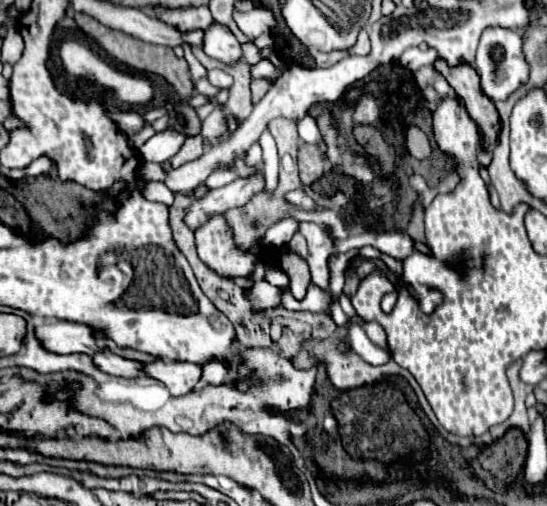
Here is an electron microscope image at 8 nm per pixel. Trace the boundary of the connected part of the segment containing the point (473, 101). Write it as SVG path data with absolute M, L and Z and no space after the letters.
M455 66L445 70L445 78L463 100L471 120L477 124L483 138L483 148L491 148L499 138L501 120L493 100L485 96L477 72L471 66Z

